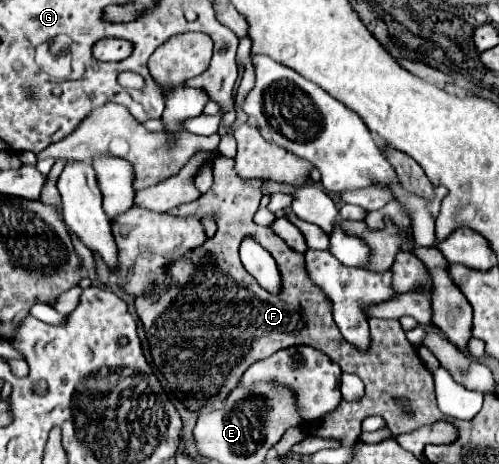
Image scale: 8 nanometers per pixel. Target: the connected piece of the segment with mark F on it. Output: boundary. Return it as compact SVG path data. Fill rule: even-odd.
M219 155L213 161L213 177L215 177L215 183L209 193L205 193L201 199L197 199L193 203L171 209L169 215L177 215L177 217L197 215L201 219L207 215L213 215L217 221L215 237L209 239L207 243L203 243L201 247L189 251L187 257L179 259L177 263L173 263L169 267L167 279L169 279L171 287L163 295L135 299L135 311L143 323L143 329L145 329L147 341L149 341L151 359L157 365L157 369L161 371L161 375L167 379L171 393L185 405L185 409L189 413L203 413L203 411L211 411L213 407L219 407L227 399L227 395L237 387L243 371L251 363L265 359L265 357L273 355L275 351L287 349L291 345L311 345L311 347L323 351L325 355L329 355L335 363L339 363L345 373L353 373L365 383L365 395L359 401L341 401L337 409L323 415L315 423L315 427L309 429L311 435L323 437L323 439L337 439L337 441L341 441L343 447L351 447L359 437L361 421L369 415L381 415L385 419L387 427L391 429L393 437L397 437L399 433L411 433L413 429L441 421L443 415L435 403L431 371L423 365L423 361L419 359L419 355L415 353L411 343L407 341L399 321L371 319L371 341L373 341L371 353L361 355L361 351L357 351L355 347L349 347L349 343L345 343L345 339L337 331L337 325L333 323L329 301L321 295L321 291L317 291L317 287L313 287L313 283L309 283L309 277L305 275L303 253L293 251L269 227L259 227L251 221L253 213L257 211L259 201L261 201L259 187L263 185L263 181L261 179L241 179L233 169L233 159L223 157L223 155ZM247 235L253 235L277 261L277 267L281 273L281 291L279 293L265 291L253 279L253 275L249 275L245 271L245 267L241 265L239 243Z

